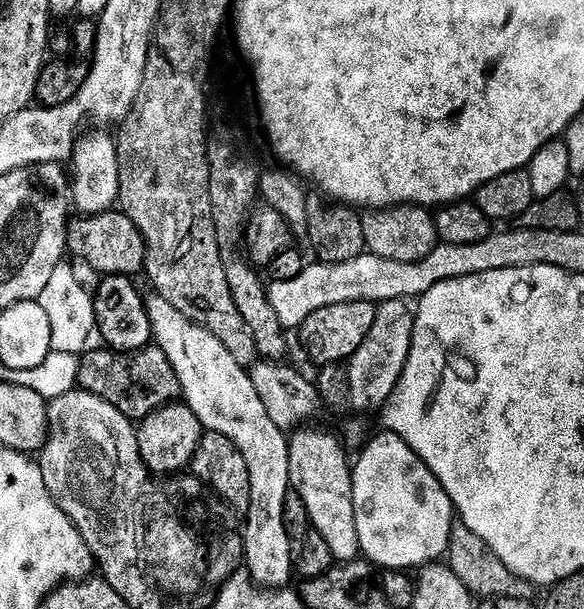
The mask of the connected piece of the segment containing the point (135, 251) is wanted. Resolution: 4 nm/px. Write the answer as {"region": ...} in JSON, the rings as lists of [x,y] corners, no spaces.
{"region":[[[109,211],[97,215],[84,215],[81,221],[73,220],[68,227],[67,252],[78,260],[85,261],[100,275],[119,275],[135,278],[136,273],[145,272],[148,245],[144,242],[142,231],[123,211]]]}

